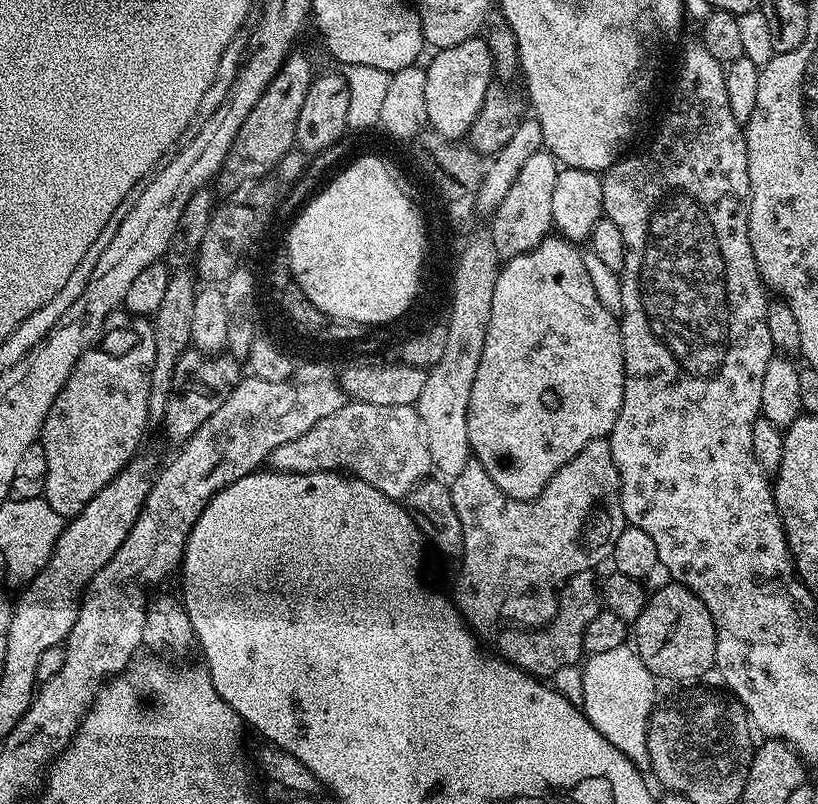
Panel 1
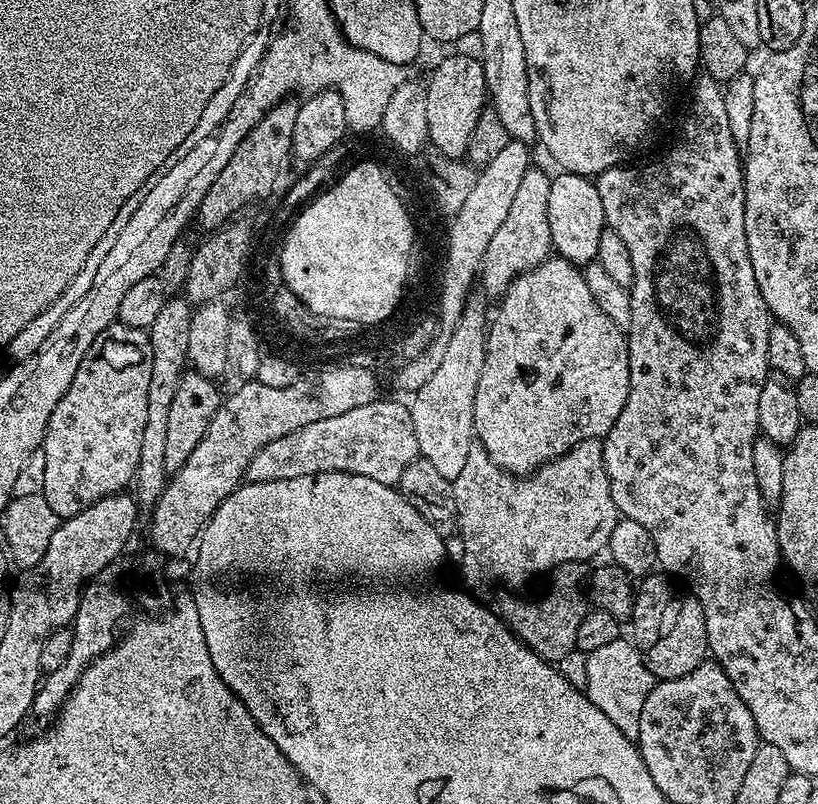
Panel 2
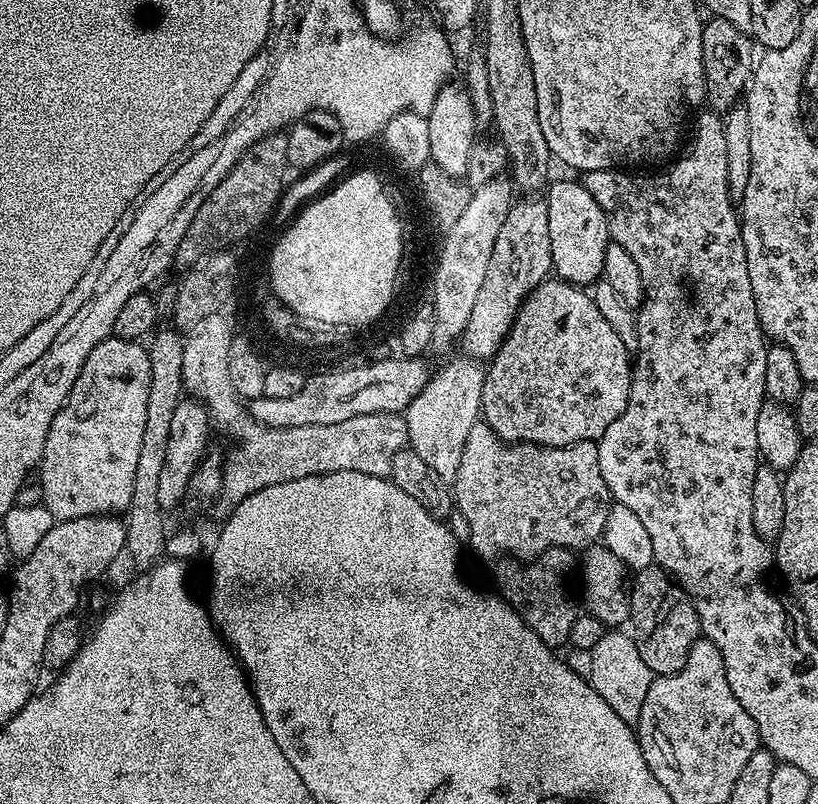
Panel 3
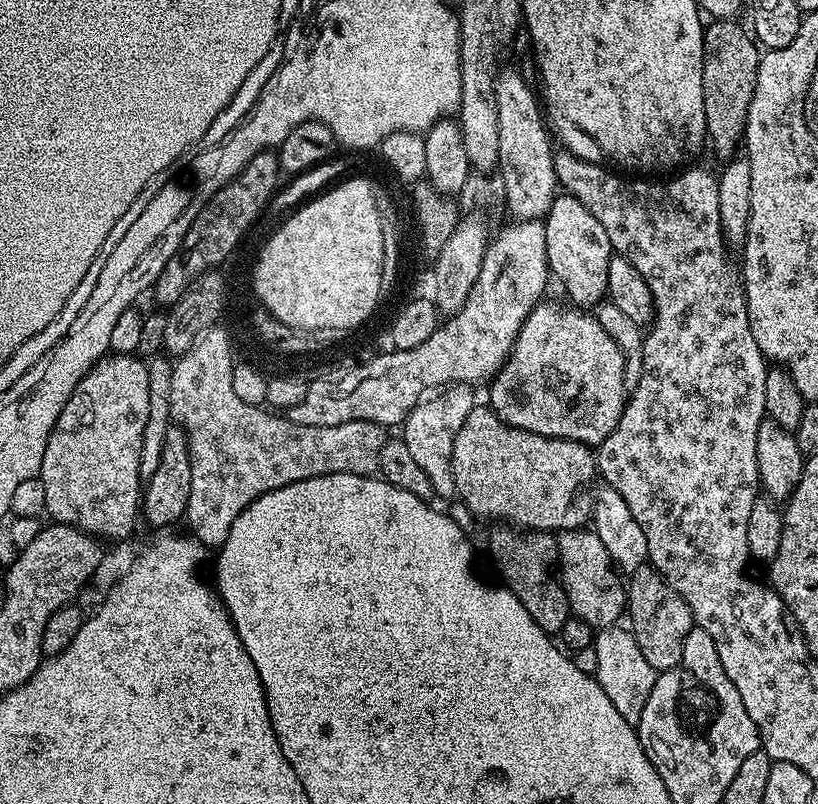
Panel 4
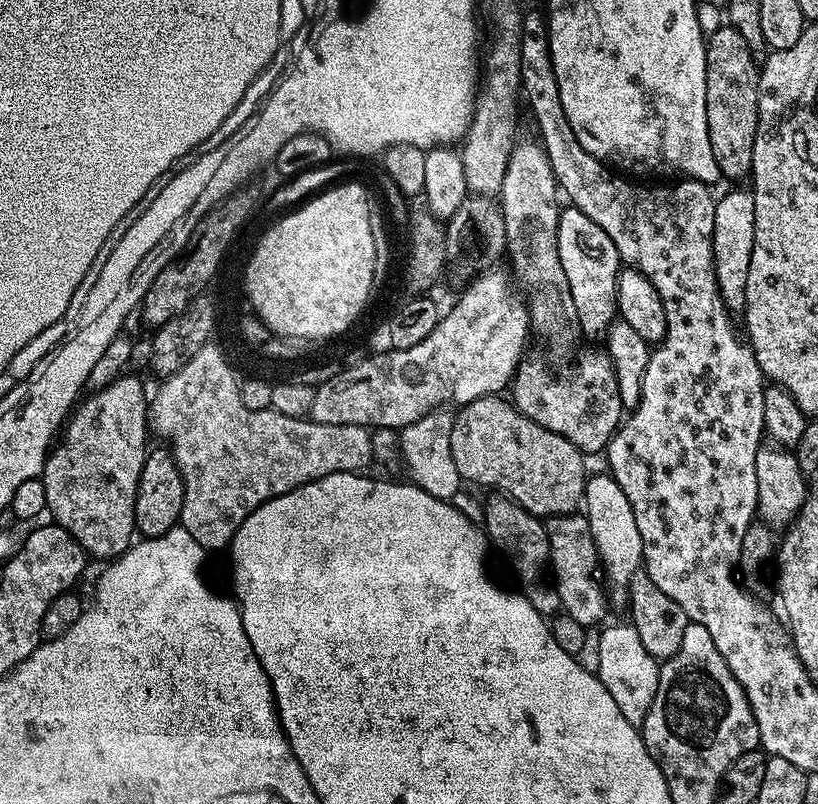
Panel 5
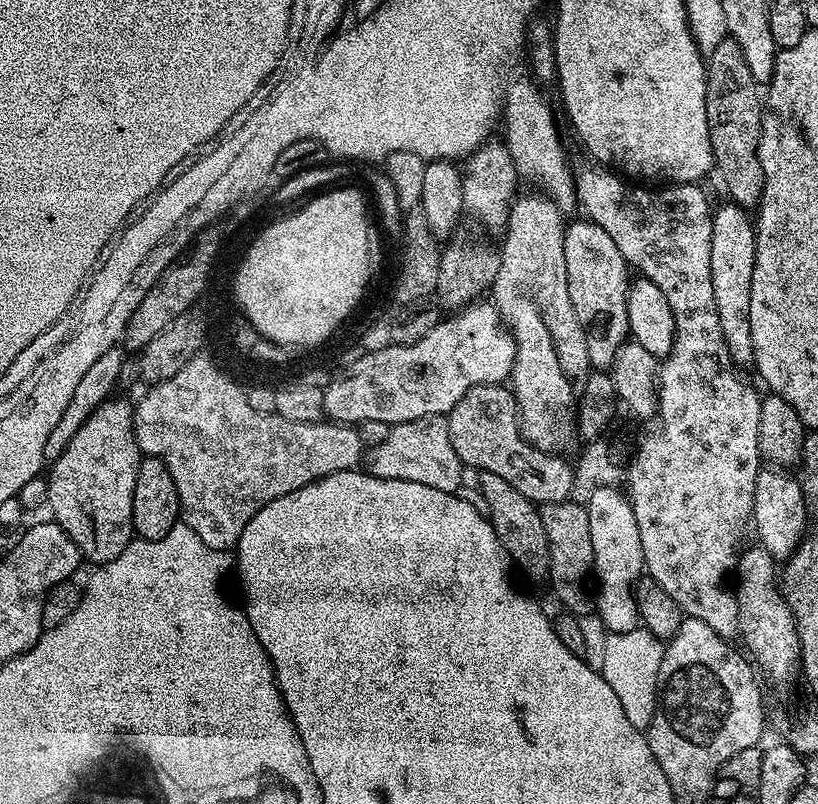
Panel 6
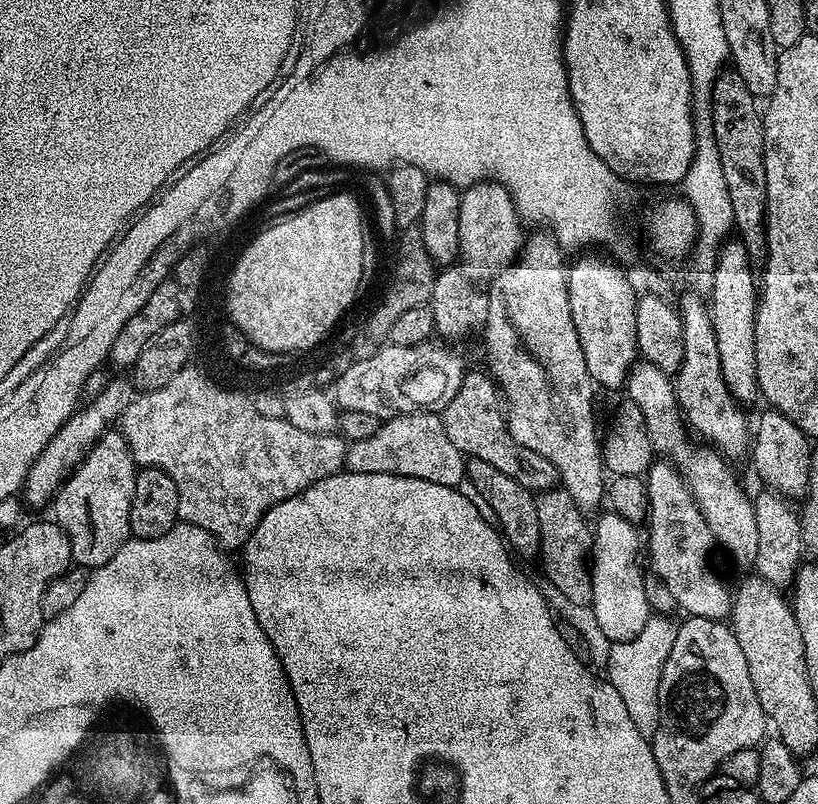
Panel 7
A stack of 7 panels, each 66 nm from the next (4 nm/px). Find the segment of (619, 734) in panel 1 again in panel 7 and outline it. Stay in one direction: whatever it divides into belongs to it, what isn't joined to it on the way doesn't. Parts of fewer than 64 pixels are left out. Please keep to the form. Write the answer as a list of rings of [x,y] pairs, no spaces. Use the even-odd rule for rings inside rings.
[[[668,614],[649,615],[646,626],[642,626],[642,631],[635,638],[630,638],[630,642],[612,644],[608,650],[607,683],[612,684],[614,690],[618,690],[638,734],[649,738],[658,730],[658,686],[662,678],[662,666],[666,666],[666,658],[670,658],[670,649],[674,646],[678,627],[677,621],[672,619]]]

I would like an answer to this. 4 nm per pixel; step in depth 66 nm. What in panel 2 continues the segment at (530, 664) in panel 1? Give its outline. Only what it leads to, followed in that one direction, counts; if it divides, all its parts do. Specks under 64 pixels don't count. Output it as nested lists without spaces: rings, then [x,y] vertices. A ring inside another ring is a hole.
[[[583,560],[566,562],[553,568],[547,577],[548,589],[537,600],[527,600],[524,596],[515,596],[515,591],[504,590],[494,603],[495,611],[501,620],[512,629],[515,636],[534,654],[549,662],[557,662],[576,650],[575,638],[578,626],[590,609],[590,600],[586,595],[586,585],[590,580],[589,565]]]

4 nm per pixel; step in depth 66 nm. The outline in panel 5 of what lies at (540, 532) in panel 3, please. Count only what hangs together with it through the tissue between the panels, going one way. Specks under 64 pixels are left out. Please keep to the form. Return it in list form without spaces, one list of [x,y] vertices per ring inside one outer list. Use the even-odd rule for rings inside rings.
[[[503,395],[483,396],[463,405],[453,415],[450,430],[450,454],[454,454],[454,466],[458,466],[461,481],[468,483],[469,480],[472,484],[481,484],[484,488],[492,488],[488,490],[495,490],[497,493],[509,496],[514,503],[521,504],[531,516],[541,518],[566,516],[575,513],[584,499],[585,453],[576,448],[574,442],[526,418],[512,405],[511,399]]]

